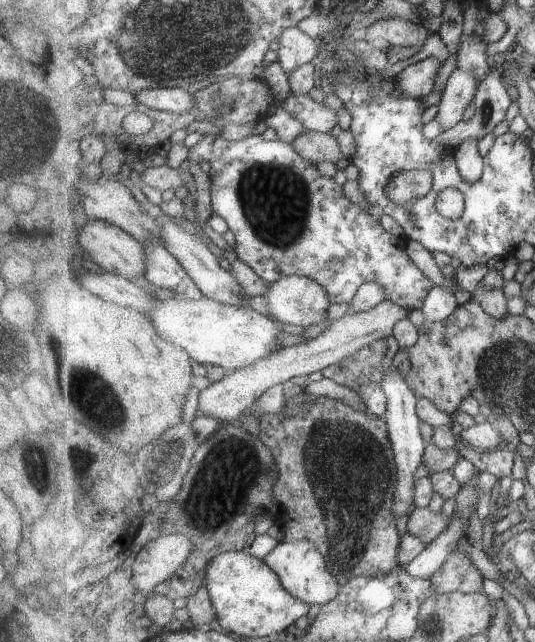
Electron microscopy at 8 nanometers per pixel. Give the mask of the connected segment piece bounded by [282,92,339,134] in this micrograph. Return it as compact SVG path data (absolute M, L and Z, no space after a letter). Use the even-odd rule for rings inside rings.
M290 92L282 105L291 116L303 122L309 131L331 134L331 129L338 125L337 112L321 104L321 101L315 102L311 96Z

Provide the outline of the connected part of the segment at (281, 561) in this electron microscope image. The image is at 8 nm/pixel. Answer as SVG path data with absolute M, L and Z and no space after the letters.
M281 540L263 559L271 567L271 570L278 574L283 586L292 595L295 595L295 598L299 598L299 600L303 600L307 604L325 606L341 594L342 585L339 584L338 578L331 574L322 551L312 541L287 542Z

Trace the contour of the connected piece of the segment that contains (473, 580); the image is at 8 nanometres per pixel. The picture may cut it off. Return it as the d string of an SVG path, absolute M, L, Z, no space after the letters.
M455 548L441 570L435 572L429 582L439 593L462 591L467 594L484 594L485 578L471 563L471 560L461 548Z

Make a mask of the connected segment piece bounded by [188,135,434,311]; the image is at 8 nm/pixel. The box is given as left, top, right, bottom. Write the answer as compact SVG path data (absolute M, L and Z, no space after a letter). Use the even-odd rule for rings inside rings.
M204 135L201 136L200 141L190 150L188 154L188 160L191 164L195 165L200 162L209 162L212 169L210 170L210 194L212 203L212 212L222 217L222 219L228 225L228 228L234 234L236 243L234 245L234 252L237 257L245 264L248 264L263 280L268 283L279 282L282 276L293 276L297 275L300 277L311 278L316 280L319 284L322 284L331 298L333 304L343 304L343 302L350 303L359 288L367 282L379 282L387 294L387 299L393 300L395 304L407 308L408 311L413 309L420 309L423 306L423 300L427 298L427 294L434 288L433 282L427 278L427 275L416 265L413 260L407 256L407 242L409 238L404 234L400 236L393 236L381 226L381 220L379 214L371 216L369 212L359 206L358 203L350 202L345 198L343 193L343 186L337 184L333 177L327 178L319 172L319 166L317 164L311 164L304 159L302 155L295 150L293 145L287 144L281 140L279 141L268 141L263 138L263 135L249 135L239 141L226 140L221 135Z

